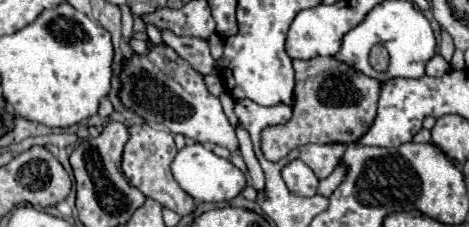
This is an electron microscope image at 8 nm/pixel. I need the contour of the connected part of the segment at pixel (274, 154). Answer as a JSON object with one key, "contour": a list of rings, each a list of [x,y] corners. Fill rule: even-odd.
{"contour":[[[316,56],[310,60],[292,60],[294,64],[294,104],[292,118],[286,124],[262,130],[262,152],[270,162],[278,162],[290,150],[304,144],[354,144],[362,138],[376,118],[380,82],[338,62],[336,58]]]}

